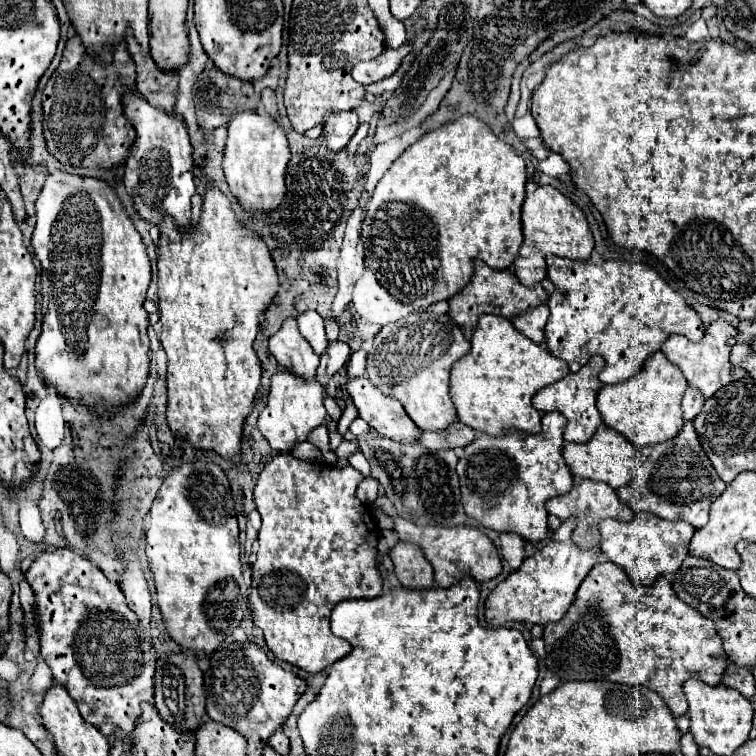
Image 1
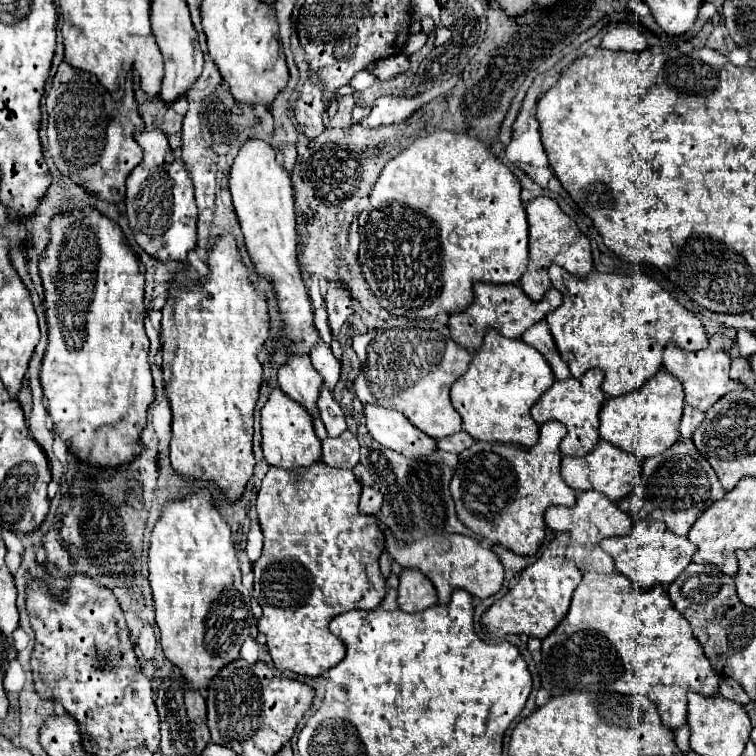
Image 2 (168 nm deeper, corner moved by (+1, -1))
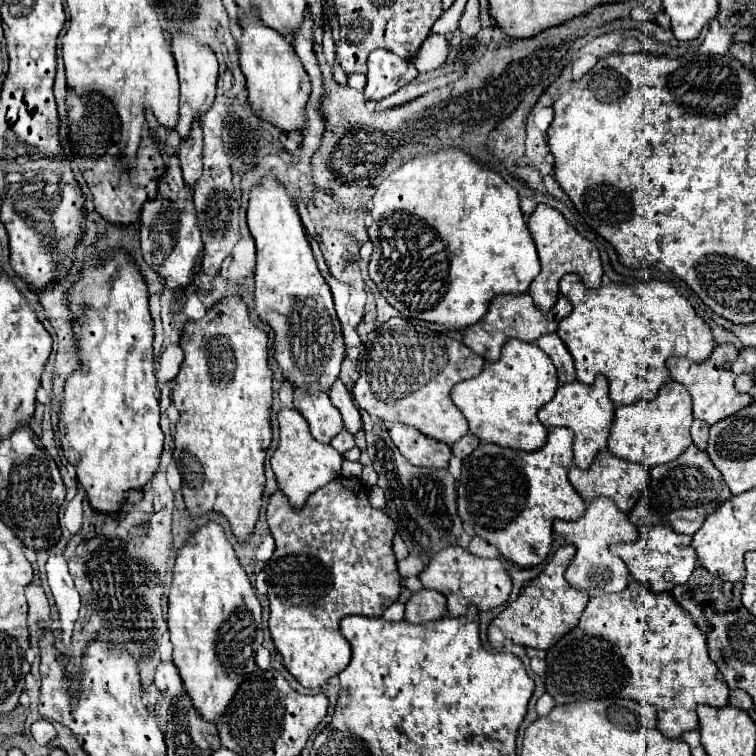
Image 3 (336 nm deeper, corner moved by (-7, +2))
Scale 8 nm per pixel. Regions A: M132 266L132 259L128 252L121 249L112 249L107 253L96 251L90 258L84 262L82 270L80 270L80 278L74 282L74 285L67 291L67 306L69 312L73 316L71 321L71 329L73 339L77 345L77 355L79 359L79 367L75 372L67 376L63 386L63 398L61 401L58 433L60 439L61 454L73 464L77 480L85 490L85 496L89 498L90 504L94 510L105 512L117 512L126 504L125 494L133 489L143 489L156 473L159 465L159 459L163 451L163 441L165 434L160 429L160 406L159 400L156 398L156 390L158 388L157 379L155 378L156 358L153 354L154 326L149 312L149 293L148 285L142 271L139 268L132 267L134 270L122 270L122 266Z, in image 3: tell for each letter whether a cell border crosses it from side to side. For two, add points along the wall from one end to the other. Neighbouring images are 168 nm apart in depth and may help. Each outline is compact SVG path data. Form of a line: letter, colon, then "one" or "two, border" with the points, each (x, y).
A: one

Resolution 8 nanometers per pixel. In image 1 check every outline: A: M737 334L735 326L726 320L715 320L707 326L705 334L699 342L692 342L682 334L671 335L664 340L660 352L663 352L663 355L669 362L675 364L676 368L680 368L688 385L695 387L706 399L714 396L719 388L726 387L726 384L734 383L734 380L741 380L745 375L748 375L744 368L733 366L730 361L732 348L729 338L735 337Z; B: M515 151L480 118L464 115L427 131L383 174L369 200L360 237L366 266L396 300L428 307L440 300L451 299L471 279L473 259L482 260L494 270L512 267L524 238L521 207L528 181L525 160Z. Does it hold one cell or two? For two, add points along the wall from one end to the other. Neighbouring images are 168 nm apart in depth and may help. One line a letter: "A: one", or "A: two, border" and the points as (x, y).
A: one
B: one

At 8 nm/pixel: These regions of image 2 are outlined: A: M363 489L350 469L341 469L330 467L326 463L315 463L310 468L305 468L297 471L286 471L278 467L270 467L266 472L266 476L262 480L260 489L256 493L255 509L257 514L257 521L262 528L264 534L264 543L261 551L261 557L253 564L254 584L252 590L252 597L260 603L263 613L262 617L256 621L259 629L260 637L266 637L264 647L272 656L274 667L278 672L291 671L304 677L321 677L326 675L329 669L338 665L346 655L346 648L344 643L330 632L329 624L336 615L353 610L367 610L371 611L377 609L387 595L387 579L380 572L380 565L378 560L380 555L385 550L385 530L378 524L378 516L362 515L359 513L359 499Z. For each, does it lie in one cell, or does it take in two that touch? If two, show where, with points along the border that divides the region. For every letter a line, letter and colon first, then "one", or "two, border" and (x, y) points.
A: one

